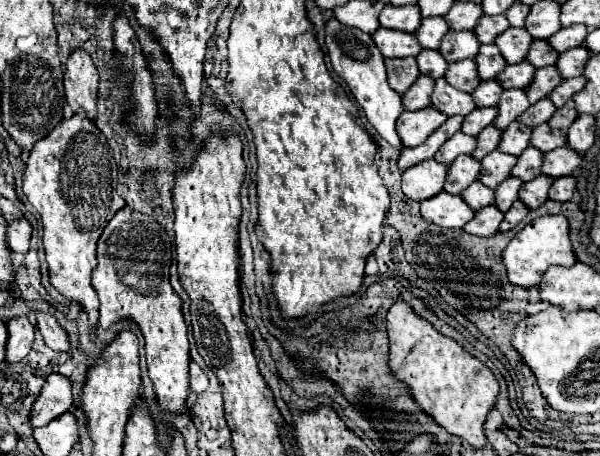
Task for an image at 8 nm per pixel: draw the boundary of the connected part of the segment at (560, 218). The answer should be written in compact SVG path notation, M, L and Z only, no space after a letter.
M546 215L530 221L522 231L514 235L508 247L502 251L502 263L508 273L508 281L520 287L536 287L542 279L542 273L552 265L572 267L576 257L572 253L570 237L568 237L568 221L564 215Z

